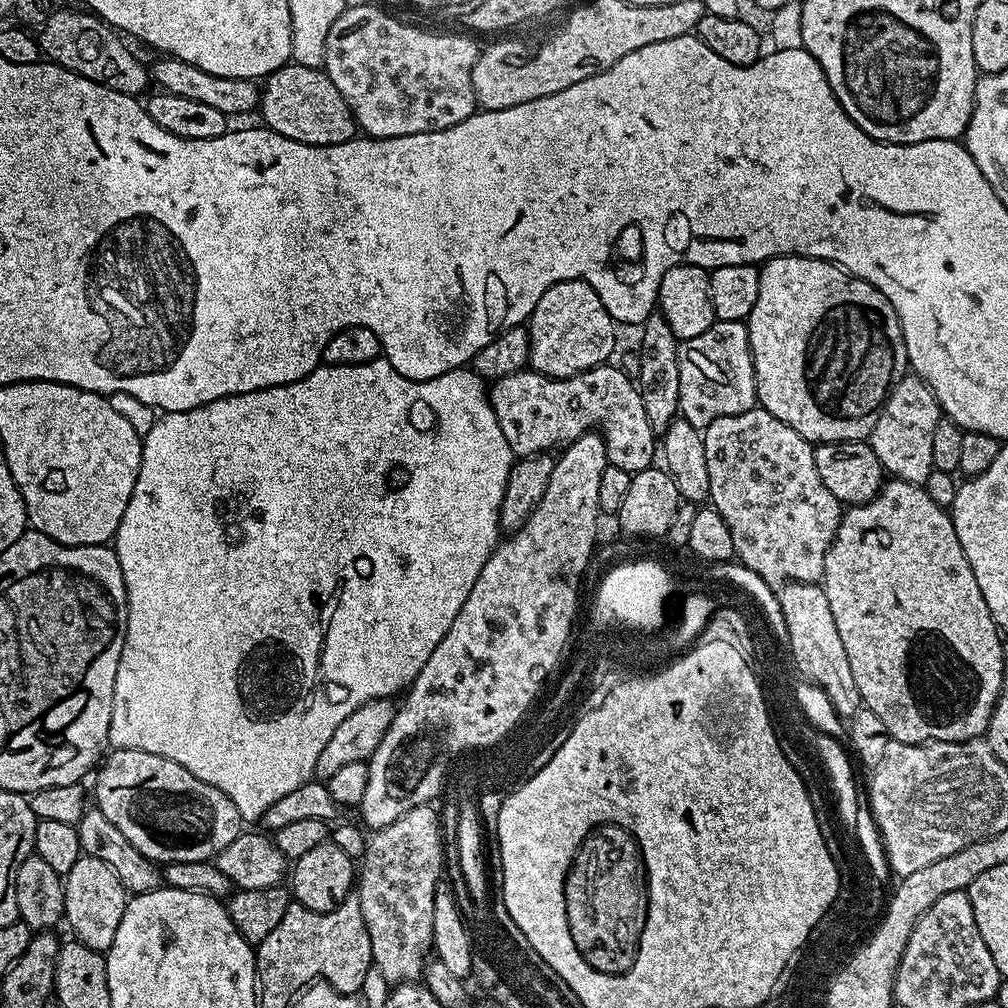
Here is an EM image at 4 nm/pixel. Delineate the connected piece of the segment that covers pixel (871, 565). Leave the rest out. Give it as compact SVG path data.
M889 479L874 499L849 507L841 515L836 537L826 554L822 587L830 602L830 611L834 613L834 626L838 626L838 635L842 638L846 658L850 658L850 671L854 673L854 682L858 685L863 707L874 710L874 714L878 714L878 718L886 722L886 730L891 739L903 744L957 744L963 740L979 740L987 733L992 711L996 709L1000 698L1002 680L1006 675L1004 644L1000 641L1002 633L990 614L990 606L986 606L982 590L978 590L978 578L974 578L974 570L970 570L970 562L962 550L962 542L958 542L949 509L938 506L938 502L934 502L934 498L930 498L930 494L926 494L921 485Z

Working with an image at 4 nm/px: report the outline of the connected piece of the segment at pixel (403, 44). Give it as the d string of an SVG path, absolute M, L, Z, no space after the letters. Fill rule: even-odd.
M356 4L353 8L351 5L345 7L334 26L330 26L330 34L326 34L326 58L322 71L350 106L356 127L365 137L381 140L446 130L478 111L472 81L478 47L471 35L464 35L443 36L440 32L427 32L424 28L395 20L390 13L372 4Z

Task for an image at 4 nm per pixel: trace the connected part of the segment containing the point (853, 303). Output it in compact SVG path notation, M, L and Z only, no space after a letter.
M775 256L772 260L764 261L760 268L758 302L754 302L754 310L750 310L746 323L759 407L774 414L774 418L786 422L786 426L798 430L798 434L802 434L802 438L806 438L813 446L843 440L867 440L868 435L872 433L874 422L878 422L880 409L888 401L888 395L898 386L900 379L910 372L906 342L894 306L877 288L870 286L870 282L852 276L845 268L839 264L831 264L829 260L815 260L809 256Z

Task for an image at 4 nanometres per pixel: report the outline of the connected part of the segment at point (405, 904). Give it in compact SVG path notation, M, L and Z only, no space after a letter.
M423 804L414 810L406 810L402 818L390 822L390 826L375 829L367 837L364 854L358 864L358 895L360 905L362 906L362 918L366 922L366 934L370 934L370 946L372 947L372 963L375 971L380 971L382 979L388 983L388 986L395 986L405 982L416 982L421 979L426 961L432 952L432 935L434 934L434 894L436 888L442 882L440 871L444 868L444 836L440 833L440 816L435 812L432 804Z

